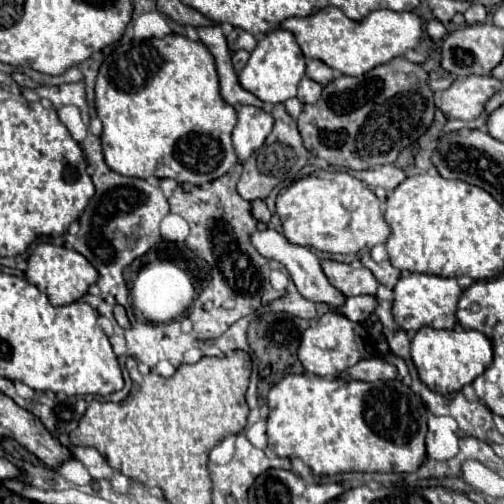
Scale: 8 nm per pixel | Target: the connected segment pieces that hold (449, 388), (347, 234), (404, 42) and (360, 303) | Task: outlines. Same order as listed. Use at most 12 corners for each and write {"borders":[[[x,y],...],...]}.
{"borders":[[[423,326],[411,358],[421,382],[459,392],[491,364],[485,334]],[[317,170],[277,196],[283,234],[320,259],[360,254],[379,283],[400,271],[371,250],[389,226],[345,170]],[[327,6],[281,28],[305,58],[361,76],[415,48],[423,20]],[[353,296],[341,306],[353,322],[365,322],[377,308],[375,296]]]}

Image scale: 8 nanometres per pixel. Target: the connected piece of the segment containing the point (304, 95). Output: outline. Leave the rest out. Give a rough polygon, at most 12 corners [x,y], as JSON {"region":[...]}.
{"region":[[311,78],[299,82],[297,98],[315,104],[321,96],[321,84]]}

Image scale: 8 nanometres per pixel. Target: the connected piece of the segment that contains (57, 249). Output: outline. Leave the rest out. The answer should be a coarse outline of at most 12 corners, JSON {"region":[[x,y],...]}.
{"region":[[41,242],[25,278],[53,306],[77,302],[97,270],[77,250]]}

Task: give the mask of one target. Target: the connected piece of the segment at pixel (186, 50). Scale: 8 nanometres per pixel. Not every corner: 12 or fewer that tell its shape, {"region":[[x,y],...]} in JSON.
{"region":[[203,42],[117,46],[95,110],[111,170],[211,182],[237,112]]}

